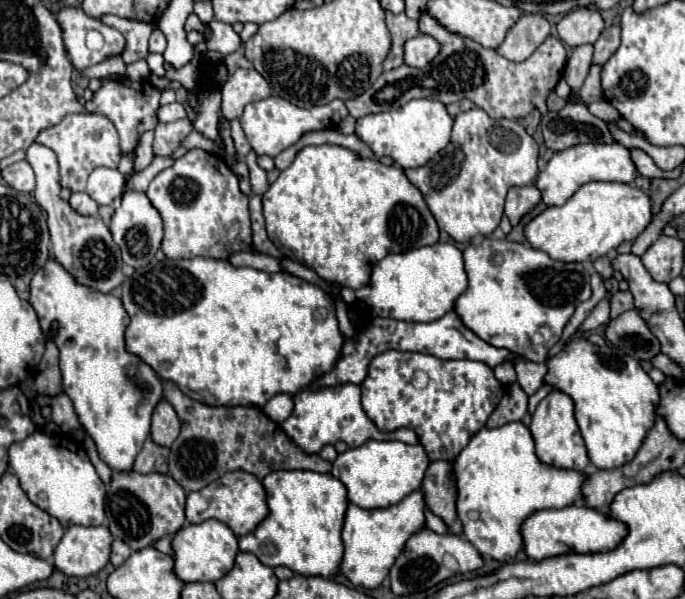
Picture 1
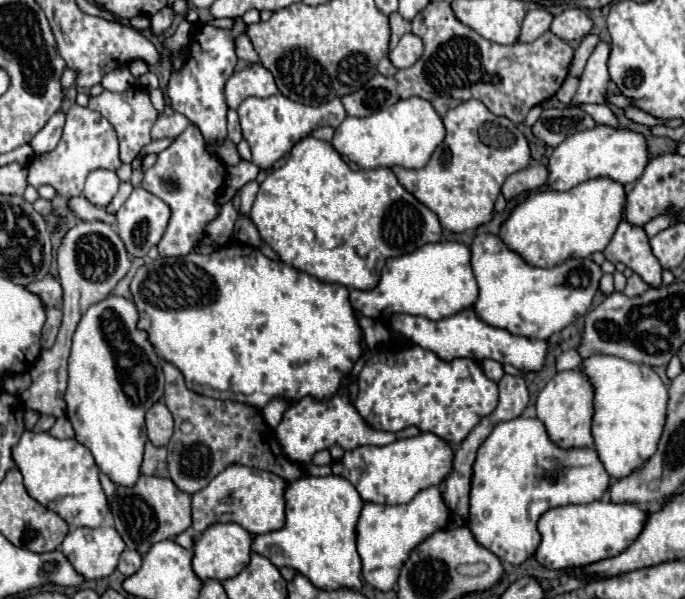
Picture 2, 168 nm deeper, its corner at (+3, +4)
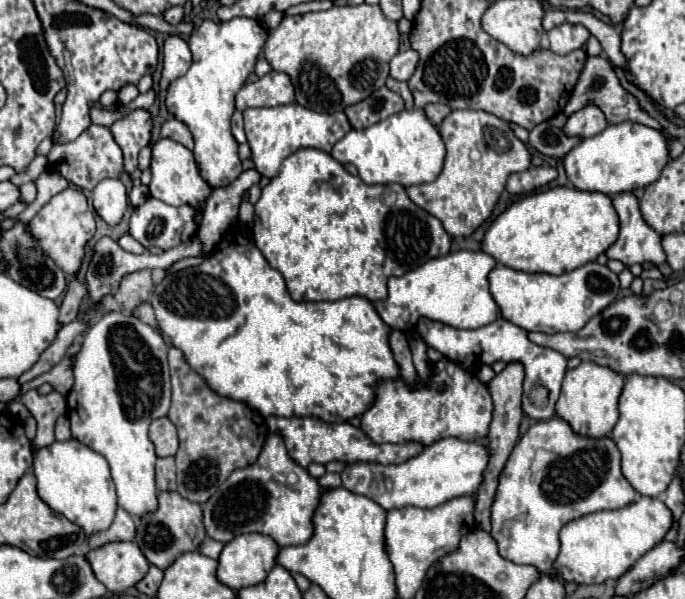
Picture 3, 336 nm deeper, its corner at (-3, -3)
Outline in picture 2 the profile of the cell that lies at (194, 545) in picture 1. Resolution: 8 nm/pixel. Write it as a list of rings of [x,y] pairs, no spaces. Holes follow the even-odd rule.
[[[234,522],[208,526],[200,536],[194,538],[194,548],[192,548],[194,574],[200,580],[214,578],[214,580],[220,580],[220,582],[236,576],[250,562],[250,542],[252,542],[252,534],[246,532],[242,526],[238,526]]]

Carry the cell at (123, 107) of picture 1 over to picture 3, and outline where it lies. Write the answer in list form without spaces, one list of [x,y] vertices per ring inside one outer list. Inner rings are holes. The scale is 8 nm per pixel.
[[[144,109],[132,111],[128,117],[118,119],[110,131],[124,153],[124,169],[126,173],[134,173],[138,169],[138,151],[150,143],[152,119]]]

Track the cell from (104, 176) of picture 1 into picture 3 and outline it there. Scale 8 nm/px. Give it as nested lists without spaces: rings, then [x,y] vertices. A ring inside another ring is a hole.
[[[104,179],[94,187],[94,209],[108,223],[118,225],[128,207],[126,187],[120,179]]]

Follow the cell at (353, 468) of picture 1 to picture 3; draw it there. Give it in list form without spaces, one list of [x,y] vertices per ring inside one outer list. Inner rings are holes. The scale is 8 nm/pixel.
[[[440,439],[424,451],[400,465],[380,465],[380,463],[354,463],[346,465],[342,471],[342,487],[370,497],[386,511],[396,507],[436,507],[454,497],[474,495],[484,481],[484,469],[488,465],[488,447],[484,443],[462,441],[462,439]]]

